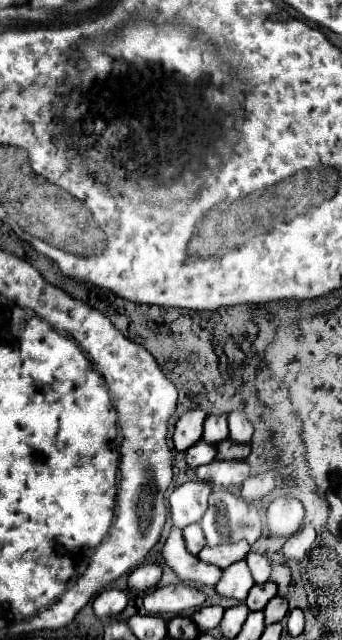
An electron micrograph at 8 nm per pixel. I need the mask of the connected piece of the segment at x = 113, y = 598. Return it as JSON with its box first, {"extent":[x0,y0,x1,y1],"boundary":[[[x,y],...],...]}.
{"extent":[93,589,127,619],"boundary":[[[107,589],[99,593],[93,601],[93,611],[97,619],[107,619],[113,615],[119,615],[127,605],[127,593],[119,589]]]}

